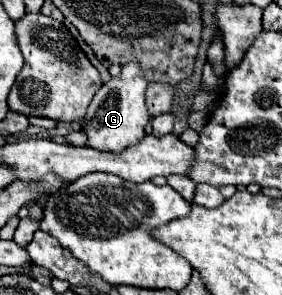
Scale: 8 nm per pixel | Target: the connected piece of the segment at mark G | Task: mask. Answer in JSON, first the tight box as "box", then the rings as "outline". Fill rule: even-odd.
{"box":[82,63,150,153],"outline":[[[136,63],[124,65],[120,77],[112,77],[108,83],[104,83],[94,95],[84,115],[82,131],[88,139],[86,145],[102,153],[122,153],[128,147],[136,145],[146,135],[144,127],[150,121],[144,105],[146,87],[148,87],[148,81],[142,77],[142,71],[140,67],[136,67]]]}

